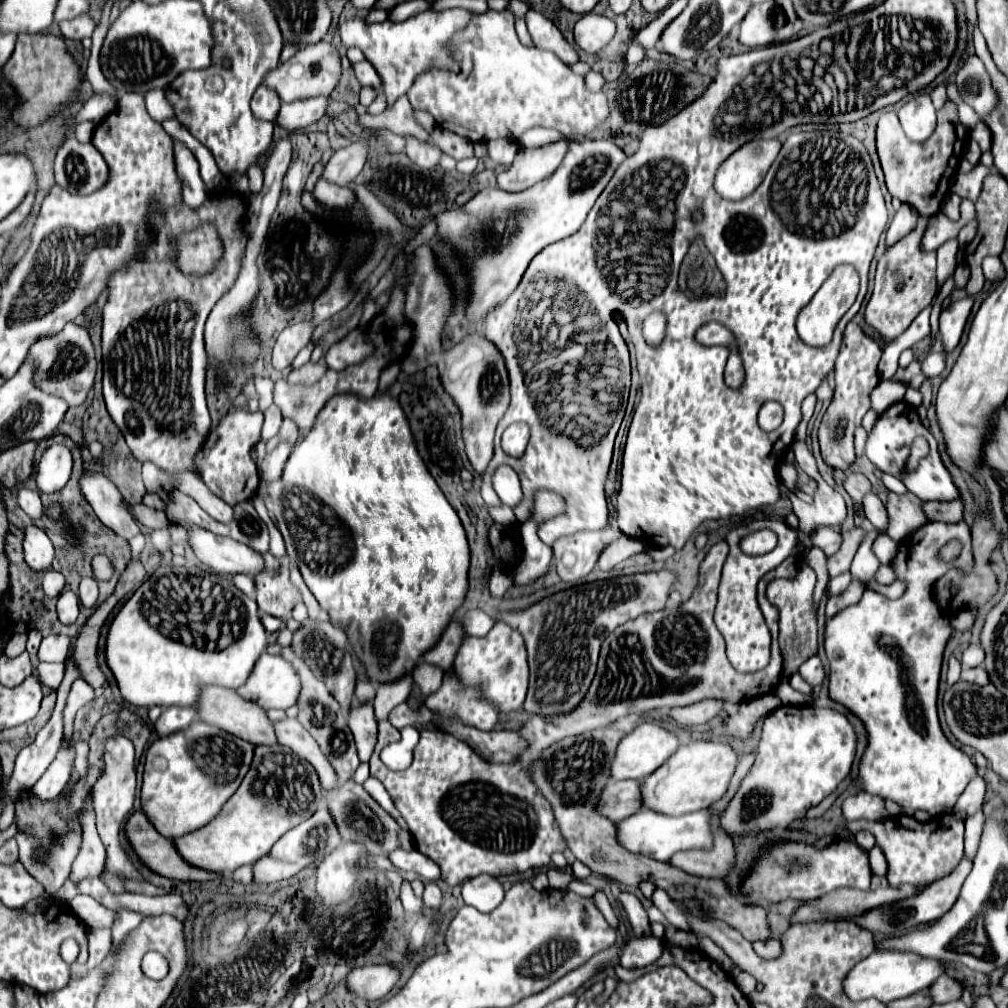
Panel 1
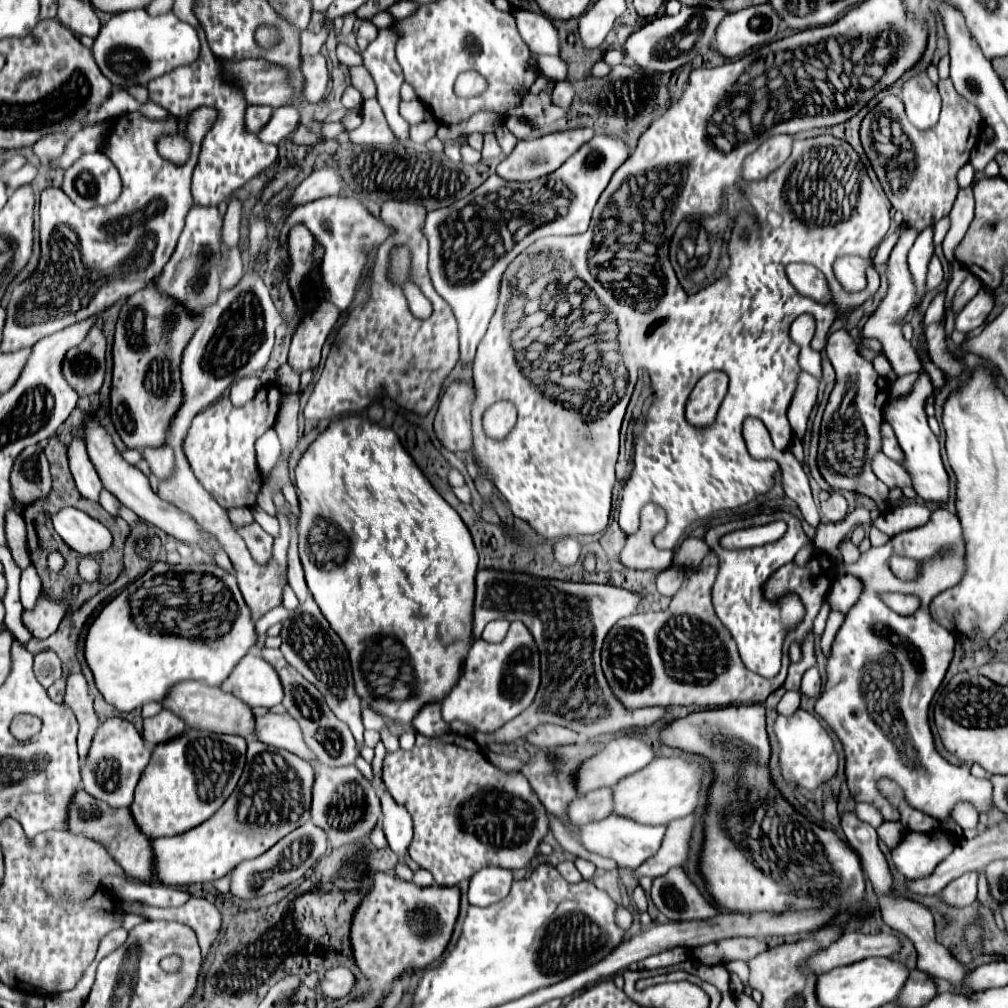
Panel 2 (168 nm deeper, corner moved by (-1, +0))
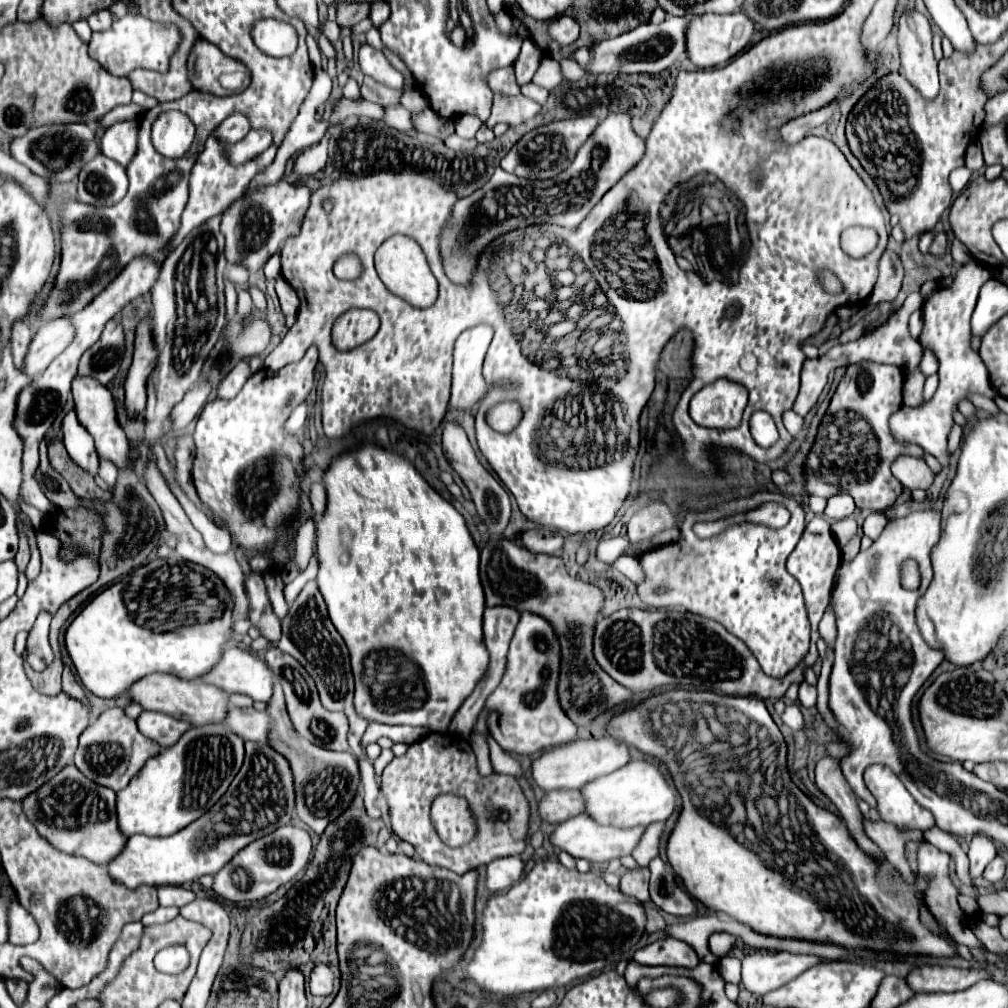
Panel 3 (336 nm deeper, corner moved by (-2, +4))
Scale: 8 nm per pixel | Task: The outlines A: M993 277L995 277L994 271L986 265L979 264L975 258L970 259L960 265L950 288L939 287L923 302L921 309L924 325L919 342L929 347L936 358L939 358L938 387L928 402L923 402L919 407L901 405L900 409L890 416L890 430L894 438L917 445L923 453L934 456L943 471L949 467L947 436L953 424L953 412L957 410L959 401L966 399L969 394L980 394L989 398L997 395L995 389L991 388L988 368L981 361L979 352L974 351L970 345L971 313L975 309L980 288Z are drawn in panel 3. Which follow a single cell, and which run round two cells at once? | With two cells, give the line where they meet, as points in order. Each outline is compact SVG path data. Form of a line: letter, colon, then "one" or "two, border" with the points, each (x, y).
A: one

